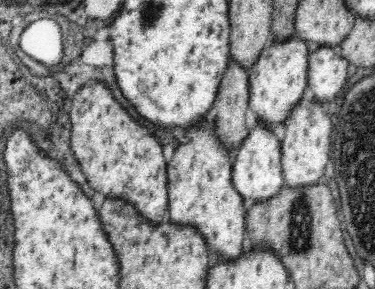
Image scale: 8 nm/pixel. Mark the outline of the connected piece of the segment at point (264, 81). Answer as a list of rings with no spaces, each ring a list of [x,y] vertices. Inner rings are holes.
[[[293,37],[284,43],[274,42],[270,48],[265,48],[259,55],[257,62],[250,68],[248,73],[249,79],[249,98],[248,108],[255,113],[257,123],[263,123],[269,131],[272,131],[275,124],[285,124],[289,113],[302,99],[303,91],[307,87],[308,62],[311,50],[305,41]]]

